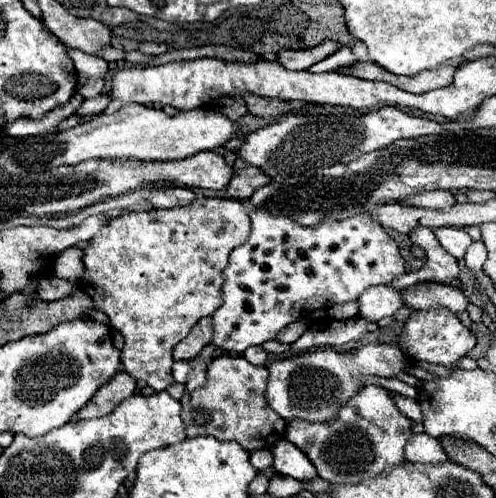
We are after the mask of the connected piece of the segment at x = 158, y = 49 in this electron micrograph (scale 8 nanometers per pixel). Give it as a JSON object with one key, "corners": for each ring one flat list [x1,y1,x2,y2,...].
{"corners":[[142,42,140,44,140,52,142,54,152,54,152,56,158,56,158,54,164,54,168,50,166,44,158,44,158,42]]}

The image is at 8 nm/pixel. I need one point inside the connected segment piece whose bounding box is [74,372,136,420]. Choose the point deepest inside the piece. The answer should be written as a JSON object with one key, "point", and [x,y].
{"point":[121,386]}

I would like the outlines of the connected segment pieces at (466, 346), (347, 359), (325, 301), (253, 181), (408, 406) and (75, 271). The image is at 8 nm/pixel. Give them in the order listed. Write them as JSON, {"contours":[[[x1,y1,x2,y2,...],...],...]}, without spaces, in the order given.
{"contours":[[[418,310,414,312,402,326,402,338,400,348,412,358,412,360,424,360,432,364,452,366,462,356,468,354,476,344,476,336,462,326,462,322,456,318,456,314,448,310]],[[364,344,352,352,318,350,292,358,276,358,268,370,266,400,286,422,308,420,328,422,336,418,340,406,344,406,360,388,366,376,394,378,406,370,408,356,396,344]],[[252,210,252,232,248,240,230,252,228,266,224,270,224,302,220,310,212,314,214,340,212,344,224,352,242,354,250,346,260,346,288,324,304,318,312,310,330,308,340,302,352,302,370,286,390,284,404,274,404,258,398,244,386,234,386,230,372,222,370,212,362,212,338,222,324,220,318,226,300,226,288,216,272,216,268,210]],[[242,168,232,176,226,192,230,198,248,200,264,184,268,184,268,176,260,168]],[[394,394,394,400,398,404,398,410,408,416,412,422,422,422,422,410,420,410,420,404,416,400,410,400,406,396,398,396]],[[76,246,66,248,64,252,60,252,60,256,56,256,56,264,54,264,54,276,68,280,68,282,78,282,84,274,84,262,82,262,84,252]]]}

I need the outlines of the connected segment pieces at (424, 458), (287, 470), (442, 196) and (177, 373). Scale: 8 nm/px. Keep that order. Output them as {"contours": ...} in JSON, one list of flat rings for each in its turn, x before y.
{"contours":[[[414,434,406,444,406,460,436,464,448,460,448,456,438,438,432,438,428,434]],[[282,438,272,448,272,456,274,456,272,466,282,476,290,476,300,482,310,482,318,476,310,458,300,448,296,448,292,442,288,442,286,438]],[[432,190,432,192,424,192,424,194,412,196,410,204,412,206,422,206,422,208,448,208,448,206,454,206,456,200,454,200,452,192]],[[176,362,176,364,174,364,174,370,172,370,174,380,184,384,186,378,188,378,188,374,190,374,190,370,192,370,192,362]]]}

